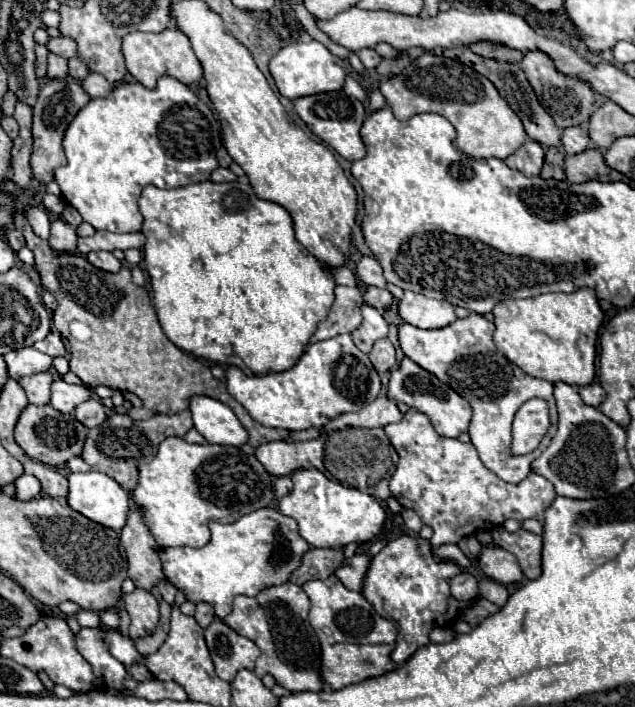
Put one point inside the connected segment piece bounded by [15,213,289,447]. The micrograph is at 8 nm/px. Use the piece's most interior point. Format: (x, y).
(114, 337)

